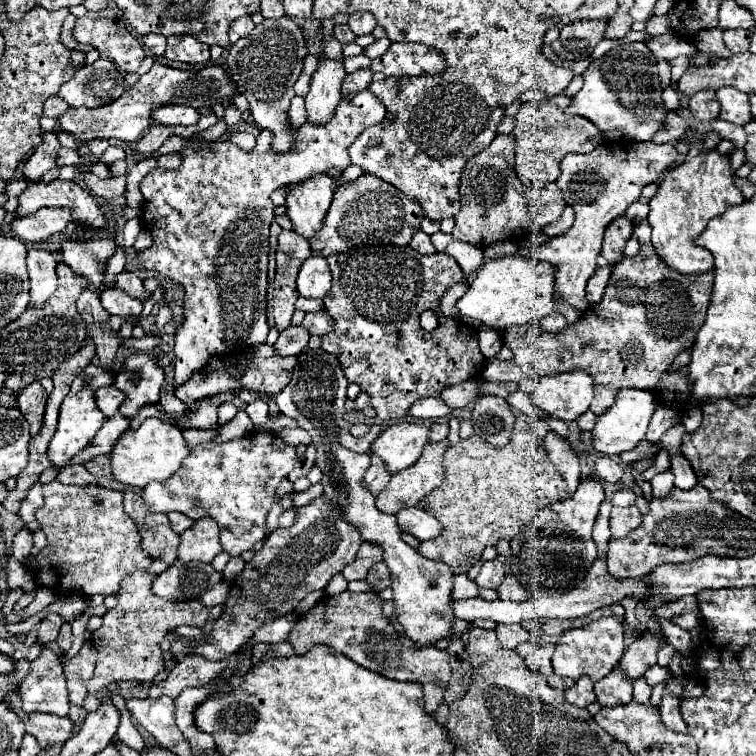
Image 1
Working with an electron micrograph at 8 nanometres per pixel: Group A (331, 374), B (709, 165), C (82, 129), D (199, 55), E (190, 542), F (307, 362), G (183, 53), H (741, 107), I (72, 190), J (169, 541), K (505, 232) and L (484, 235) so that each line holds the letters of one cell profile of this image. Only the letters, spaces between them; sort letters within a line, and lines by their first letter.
A F
B
C
D G
E
H
I
J
K L

